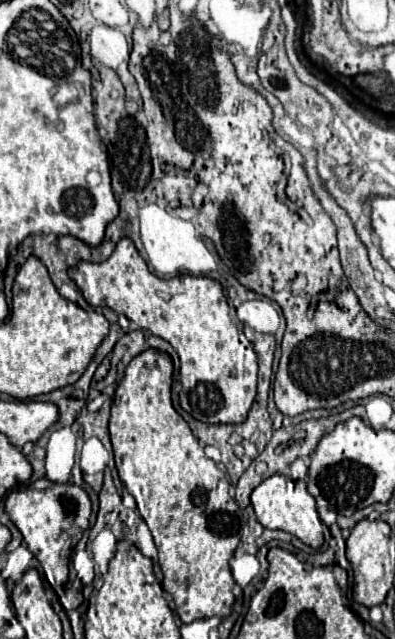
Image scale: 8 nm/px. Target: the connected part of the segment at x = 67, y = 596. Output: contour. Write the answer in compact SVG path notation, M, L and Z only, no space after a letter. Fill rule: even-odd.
M76 578L64 595L59 597L60 603L66 611L76 609L81 604L78 597L83 590L83 584L80 579Z

